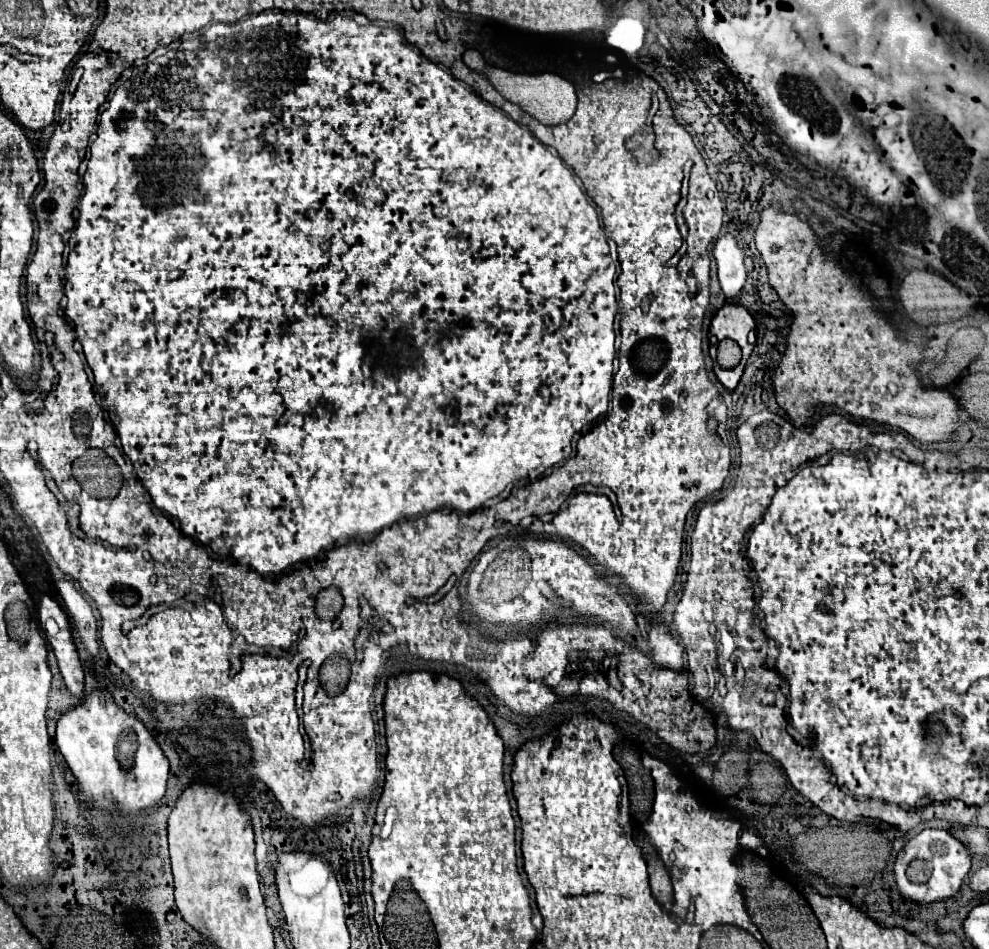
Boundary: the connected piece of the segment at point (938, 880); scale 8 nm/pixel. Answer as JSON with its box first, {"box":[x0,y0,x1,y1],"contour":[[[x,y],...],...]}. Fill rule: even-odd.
{"box":[895,829,971,903],"contour":[[[923,829],[917,837],[909,839],[903,851],[899,853],[897,863],[895,863],[895,877],[897,877],[897,887],[903,897],[913,899],[917,903],[933,903],[933,901],[943,901],[943,899],[953,897],[961,889],[963,879],[967,877],[969,869],[971,869],[971,851],[959,839],[955,839],[949,831],[943,831],[943,829]],[[915,859],[927,859],[933,863],[933,875],[923,885],[911,883],[905,873],[909,863]]]}

